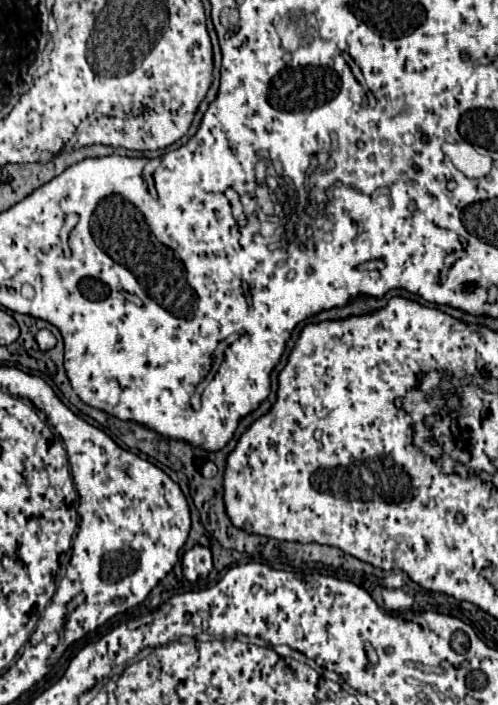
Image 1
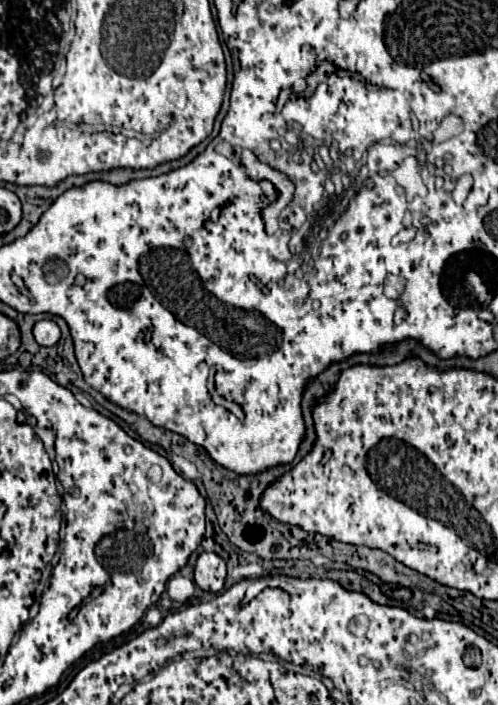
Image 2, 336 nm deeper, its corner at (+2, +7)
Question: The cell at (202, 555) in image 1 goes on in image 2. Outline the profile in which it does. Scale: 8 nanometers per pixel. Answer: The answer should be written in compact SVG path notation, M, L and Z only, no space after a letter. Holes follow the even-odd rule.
M202 552L194 566L194 582L202 590L220 592L226 578L226 562L216 552Z

